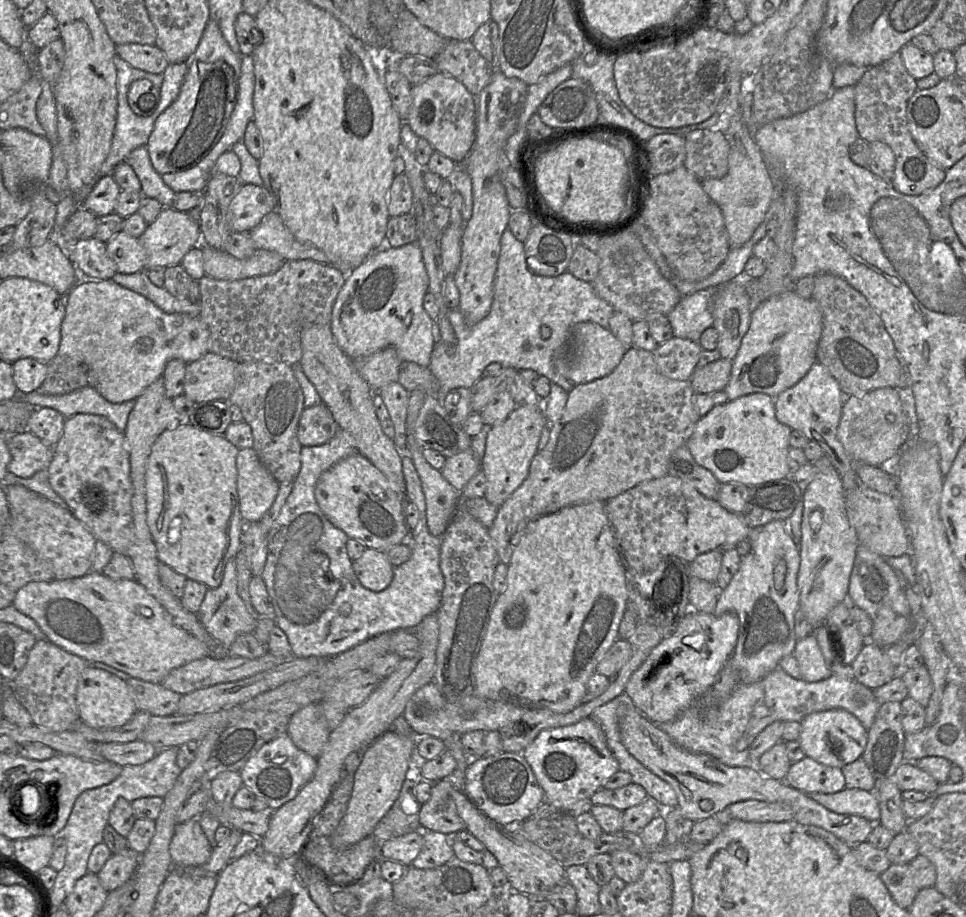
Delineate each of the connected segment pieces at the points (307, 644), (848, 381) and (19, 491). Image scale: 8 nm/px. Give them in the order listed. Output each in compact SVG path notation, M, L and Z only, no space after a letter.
M339 429L327 443L318 446L302 446L301 469L293 482L293 488L279 516L267 535L268 555L261 577L266 585L275 611L276 625L287 636L292 653L297 658L332 658L366 640L395 630L415 631L423 619L436 612L444 589L444 577L440 569L442 536L432 535L427 527L426 512L421 513L418 524L410 532L406 542L410 545L410 559L394 567L390 585L380 592L363 587L353 570L346 543L349 537L333 525L323 514L315 498L315 486L319 477L339 461L357 452L356 442L345 430Z
M821 273L815 275L812 298L819 304L823 317L816 351L817 362L827 367L843 393L860 396L881 387L911 388L911 376L898 357L892 337L876 309L862 293L838 276Z
M8 485L4 490L13 533L51 567L54 580L80 577L92 571L97 540L70 510L22 485Z

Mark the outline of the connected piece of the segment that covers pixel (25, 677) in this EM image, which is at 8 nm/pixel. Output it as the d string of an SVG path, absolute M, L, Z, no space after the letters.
M47 639L36 641L25 666L12 682L16 697L29 712L35 726L54 731L74 728L80 720L76 704L78 681L89 665L85 659L67 652Z

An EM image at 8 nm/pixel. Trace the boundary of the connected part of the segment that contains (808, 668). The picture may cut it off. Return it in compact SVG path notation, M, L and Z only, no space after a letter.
M813 633L797 640L792 655L798 661L801 679L817 682L832 675Z

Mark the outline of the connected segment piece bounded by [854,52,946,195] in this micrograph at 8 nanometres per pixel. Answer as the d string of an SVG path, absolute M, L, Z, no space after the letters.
M899 52L889 59L870 67L863 77L854 85L855 89L855 122L859 138L867 143L880 141L887 144L895 155L895 169L891 180L892 186L905 195L921 195L937 187L945 179L946 170L933 163L914 141L908 127L907 104L916 92L916 80L907 71Z

